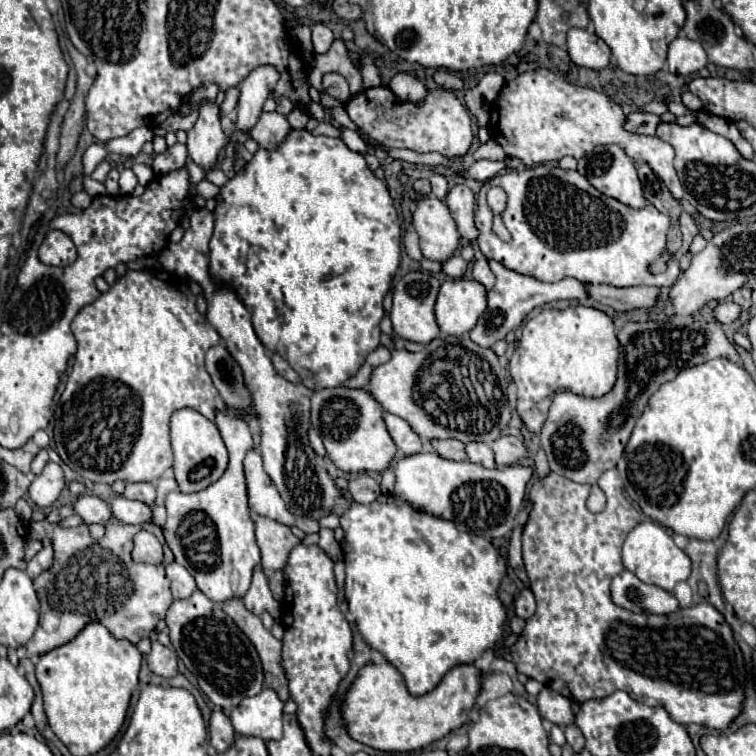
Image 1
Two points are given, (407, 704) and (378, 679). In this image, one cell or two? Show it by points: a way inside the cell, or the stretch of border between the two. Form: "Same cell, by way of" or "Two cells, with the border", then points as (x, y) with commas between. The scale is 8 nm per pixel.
Same cell, by way of (395, 687)

